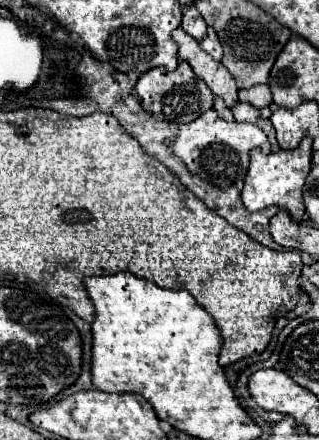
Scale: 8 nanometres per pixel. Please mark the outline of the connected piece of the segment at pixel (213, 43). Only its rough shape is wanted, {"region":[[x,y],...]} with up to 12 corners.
{"region":[[209,30],[201,42],[213,60],[221,60],[223,48],[219,44],[215,30]]}

